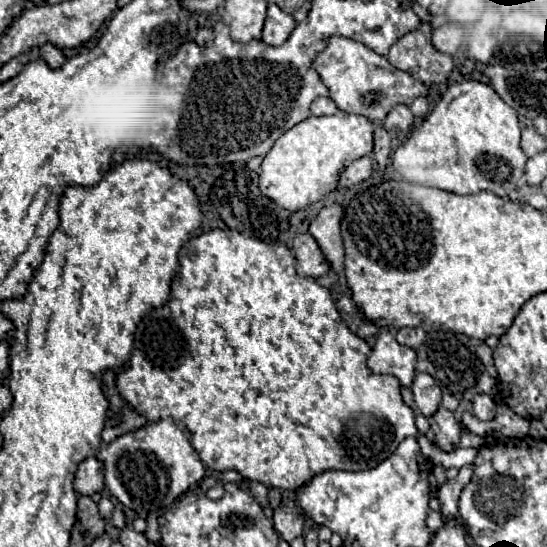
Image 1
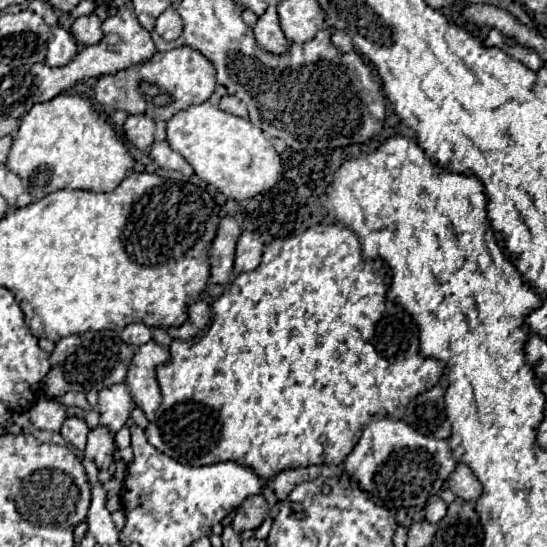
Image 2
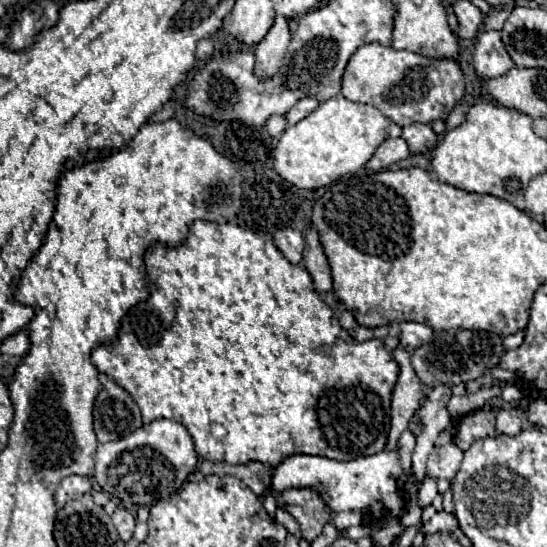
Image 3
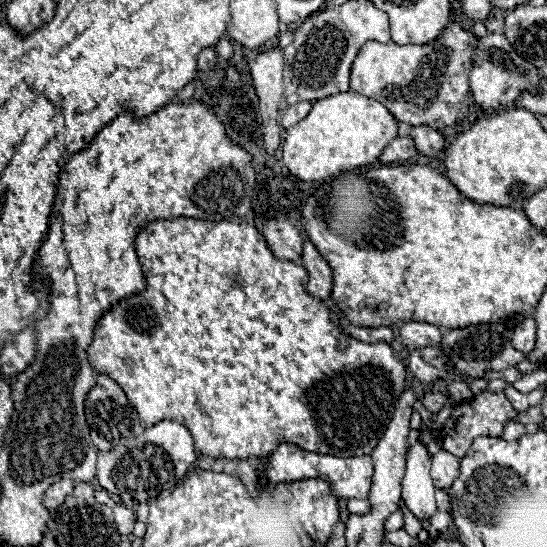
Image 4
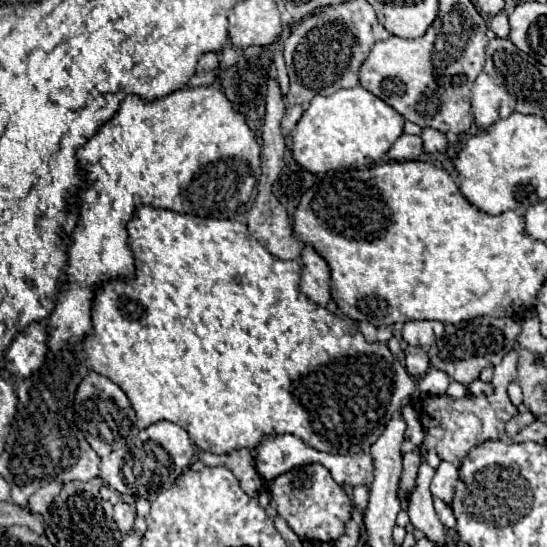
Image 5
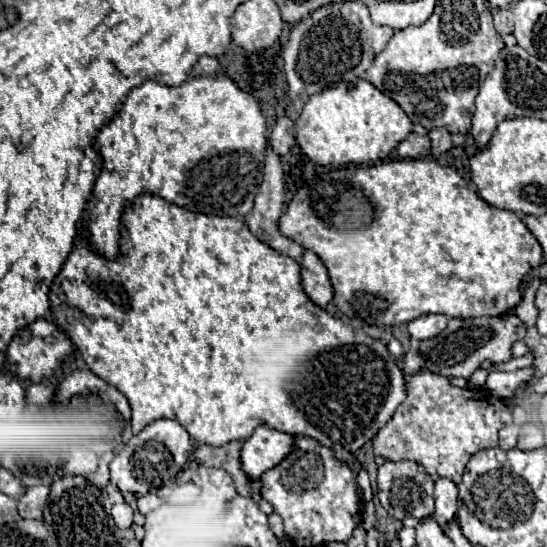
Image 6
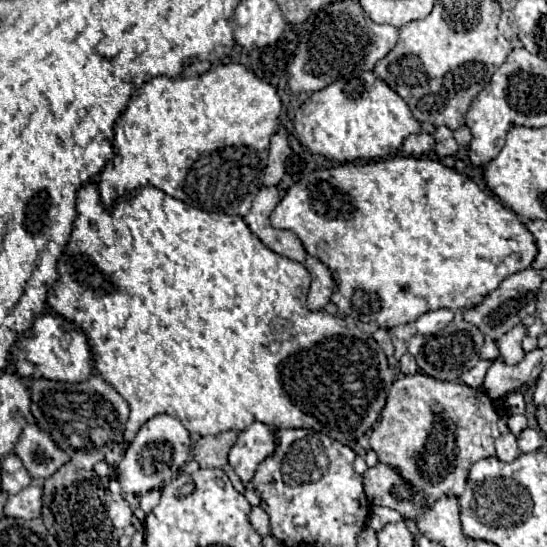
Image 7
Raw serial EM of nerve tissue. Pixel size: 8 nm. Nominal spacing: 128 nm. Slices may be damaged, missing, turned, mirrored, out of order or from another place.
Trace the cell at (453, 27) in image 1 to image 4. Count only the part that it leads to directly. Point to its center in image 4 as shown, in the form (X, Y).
(476, 4)

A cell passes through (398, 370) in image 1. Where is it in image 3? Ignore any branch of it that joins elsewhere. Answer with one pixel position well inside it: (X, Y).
(406, 396)

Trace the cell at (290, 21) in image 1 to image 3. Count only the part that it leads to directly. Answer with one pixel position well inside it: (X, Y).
(270, 54)

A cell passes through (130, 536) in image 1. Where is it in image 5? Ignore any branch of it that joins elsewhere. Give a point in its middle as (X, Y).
(124, 517)

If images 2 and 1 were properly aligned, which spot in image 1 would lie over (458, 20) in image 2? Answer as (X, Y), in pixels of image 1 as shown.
(88, 20)

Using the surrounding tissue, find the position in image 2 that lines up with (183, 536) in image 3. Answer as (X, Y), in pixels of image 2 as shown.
(363, 536)

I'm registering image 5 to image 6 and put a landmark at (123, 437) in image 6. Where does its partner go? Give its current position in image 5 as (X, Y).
(123, 437)

